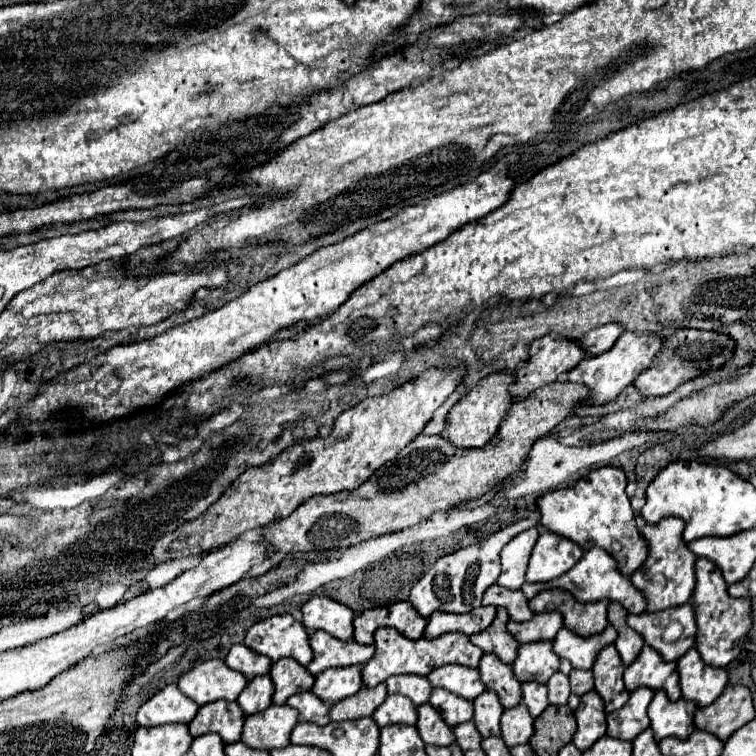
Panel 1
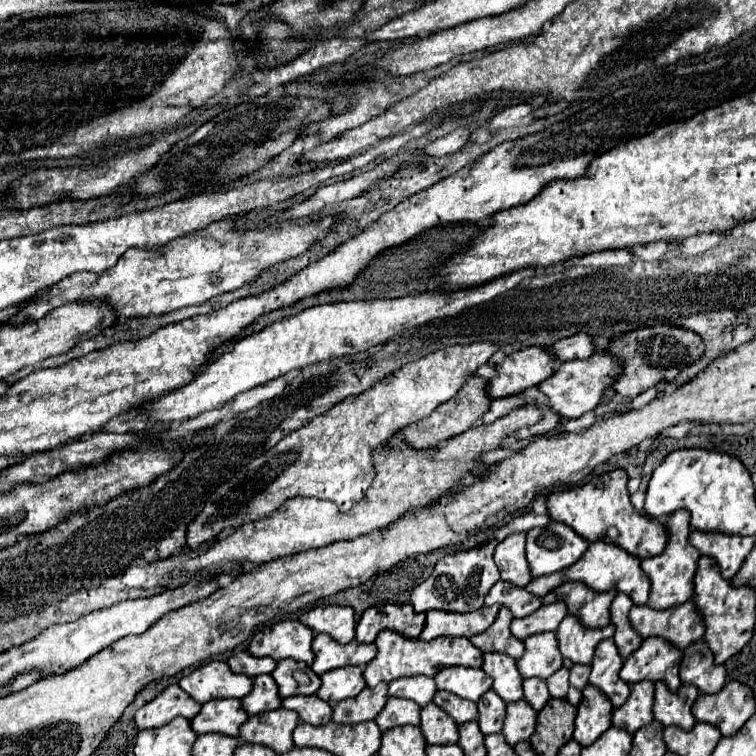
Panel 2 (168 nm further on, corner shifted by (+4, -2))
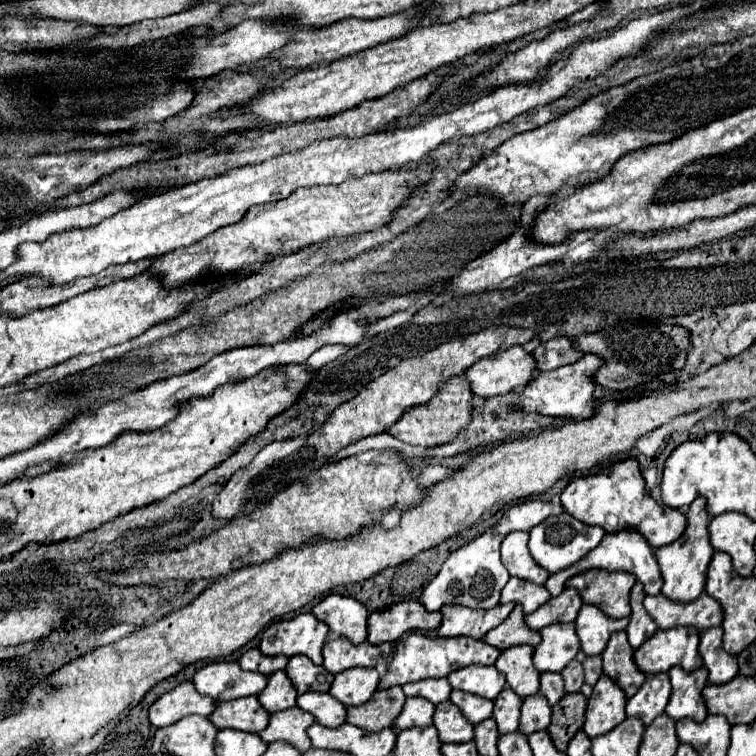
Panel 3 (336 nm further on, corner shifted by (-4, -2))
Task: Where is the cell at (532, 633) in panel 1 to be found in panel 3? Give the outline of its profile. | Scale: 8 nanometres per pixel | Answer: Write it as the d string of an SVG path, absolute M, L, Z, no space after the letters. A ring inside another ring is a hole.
M565 588L559 596L551 598L549 602L545 602L545 606L535 610L535 614L527 614L525 622L531 630L541 630L557 622L573 622L579 614L581 604L583 600L579 598L579 592Z

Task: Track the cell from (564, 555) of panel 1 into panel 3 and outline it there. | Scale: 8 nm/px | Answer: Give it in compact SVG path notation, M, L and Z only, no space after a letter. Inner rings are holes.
M561 512L553 518L545 518L545 522L535 526L529 534L531 534L529 550L531 550L531 556L535 558L535 562L549 572L559 572L559 570L579 562L587 552L591 552L605 536L605 530L601 526L587 526L587 524L579 522L577 518L573 518L571 514Z

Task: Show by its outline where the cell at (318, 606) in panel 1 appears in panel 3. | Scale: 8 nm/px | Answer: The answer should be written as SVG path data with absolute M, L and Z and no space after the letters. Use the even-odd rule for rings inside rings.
M331 594L313 606L313 614L339 636L361 644L367 640L367 608L355 598Z

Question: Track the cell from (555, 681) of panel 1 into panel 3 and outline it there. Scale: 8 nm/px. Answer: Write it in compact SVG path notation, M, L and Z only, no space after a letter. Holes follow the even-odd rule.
M571 660L571 662L563 668L561 676L563 676L563 680L565 680L565 690L567 690L567 692L579 692L581 686L585 684L585 680L583 680L583 666L581 666L581 662L577 662L577 660Z

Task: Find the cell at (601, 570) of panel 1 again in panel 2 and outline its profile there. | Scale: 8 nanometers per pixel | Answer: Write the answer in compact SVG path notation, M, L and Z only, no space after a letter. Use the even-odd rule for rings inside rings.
M597 540L595 544L589 544L587 548L587 554L583 554L583 558L579 562L575 562L575 566L569 566L567 570L561 570L561 572L555 572L551 576L543 576L543 578L533 578L525 590L535 594L535 596L545 596L547 592L551 592L553 588L561 586L563 582L567 580L575 580L575 582L583 582L587 584L591 590L595 592L607 592L607 590L617 590L617 592L627 592L629 598L633 598L633 604L637 606L643 606L649 598L649 580L647 576L643 574L641 562L635 558L635 556L629 556L625 550L621 550L619 546L615 544L607 544L603 540Z

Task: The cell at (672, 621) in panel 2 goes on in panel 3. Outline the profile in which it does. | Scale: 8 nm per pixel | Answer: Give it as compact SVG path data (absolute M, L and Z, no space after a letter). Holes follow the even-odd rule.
M703 592L693 602L679 604L665 598L663 594L657 594L657 596L647 596L643 604L661 630L673 626L695 626L697 630L707 630L711 626L721 626L723 622L721 604L707 592Z

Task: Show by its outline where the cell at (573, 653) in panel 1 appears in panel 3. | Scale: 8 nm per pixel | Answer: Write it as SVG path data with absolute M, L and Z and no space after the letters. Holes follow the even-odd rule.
M583 604L575 620L577 636L581 640L581 650L587 656L601 654L609 642L609 636L617 630L625 630L627 622L629 618L613 620L613 618L607 618L607 614L603 614L597 606Z

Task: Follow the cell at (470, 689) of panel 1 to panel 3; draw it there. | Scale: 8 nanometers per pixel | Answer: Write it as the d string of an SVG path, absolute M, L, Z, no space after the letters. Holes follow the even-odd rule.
M471 664L471 666L451 672L447 680L457 690L465 690L465 692L491 698L491 700L505 688L505 678L495 666Z

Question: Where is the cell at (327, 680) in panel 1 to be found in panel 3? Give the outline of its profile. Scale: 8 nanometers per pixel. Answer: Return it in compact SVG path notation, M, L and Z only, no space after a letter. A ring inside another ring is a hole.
M349 668L335 676L329 694L345 706L359 706L373 696L377 684L379 672L375 668Z

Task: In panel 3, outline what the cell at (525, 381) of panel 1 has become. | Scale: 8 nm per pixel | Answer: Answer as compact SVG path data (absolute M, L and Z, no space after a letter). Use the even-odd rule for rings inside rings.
M513 346L493 354L493 358L481 358L467 368L465 378L471 382L475 396L497 396L521 390L533 378L535 360L521 346Z

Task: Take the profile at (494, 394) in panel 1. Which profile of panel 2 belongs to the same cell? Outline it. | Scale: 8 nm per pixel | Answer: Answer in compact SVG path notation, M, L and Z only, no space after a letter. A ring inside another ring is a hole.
M471 376L467 378L465 386L459 390L459 394L455 398L451 398L449 402L441 404L431 416L427 416L425 420L419 420L407 428L403 428L403 436L407 440L407 444L411 444L413 448L435 448L439 442L449 440L457 434L463 434L465 430L469 430L485 412L489 412L489 394L487 394L487 386L489 380L479 378L479 376Z

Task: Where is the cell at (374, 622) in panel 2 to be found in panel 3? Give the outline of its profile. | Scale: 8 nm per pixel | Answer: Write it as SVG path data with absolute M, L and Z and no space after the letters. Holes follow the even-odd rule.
M405 600L369 616L369 642L383 644L395 642L409 630L437 630L441 612L427 612L421 602Z

